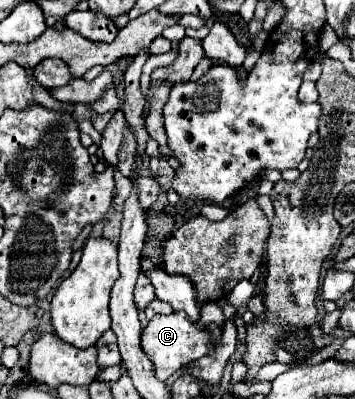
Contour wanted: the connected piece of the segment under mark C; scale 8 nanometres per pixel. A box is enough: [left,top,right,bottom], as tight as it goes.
[142,312,208,382]

